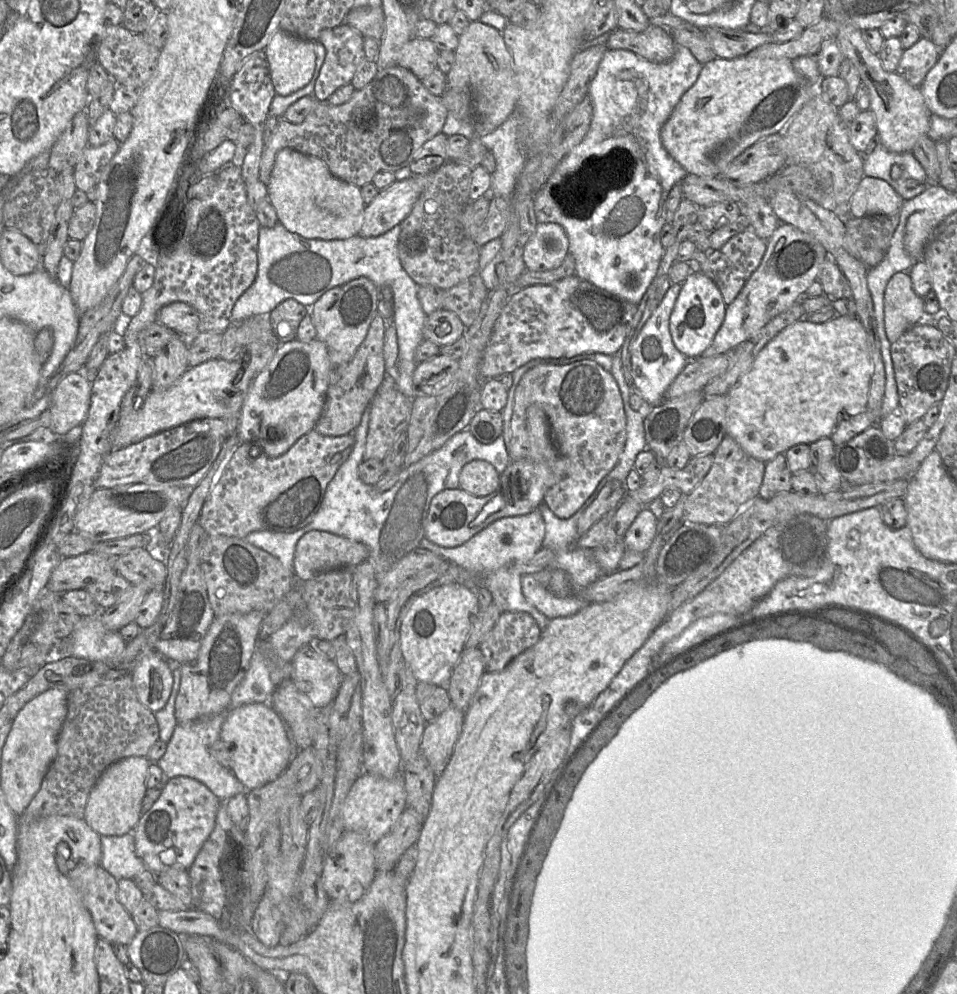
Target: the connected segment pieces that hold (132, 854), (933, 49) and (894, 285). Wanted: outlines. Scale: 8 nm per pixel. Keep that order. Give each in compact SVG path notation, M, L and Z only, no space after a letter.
M133 832L121 836L101 836L101 865L118 881L123 878L134 879L147 869L137 855Z
M920 38L913 46L903 51L896 73L910 85L920 87L940 54L940 50L930 39Z
M909 273L894 274L884 293L884 323L890 343L925 318L924 300L914 292Z

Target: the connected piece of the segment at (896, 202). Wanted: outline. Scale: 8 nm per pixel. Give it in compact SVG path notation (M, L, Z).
M864 176L848 204L852 217L900 212L903 198L884 180Z

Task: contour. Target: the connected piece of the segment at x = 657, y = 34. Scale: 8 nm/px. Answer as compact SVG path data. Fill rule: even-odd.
M649 24L642 32L632 32L617 28L610 32L606 48L625 49L654 63L669 61L675 53L676 43L670 32Z

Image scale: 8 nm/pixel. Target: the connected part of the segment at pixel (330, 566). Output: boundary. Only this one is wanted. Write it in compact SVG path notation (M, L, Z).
M312 530L296 545L294 571L299 579L307 580L334 569L353 567L368 557L369 549L361 542Z

